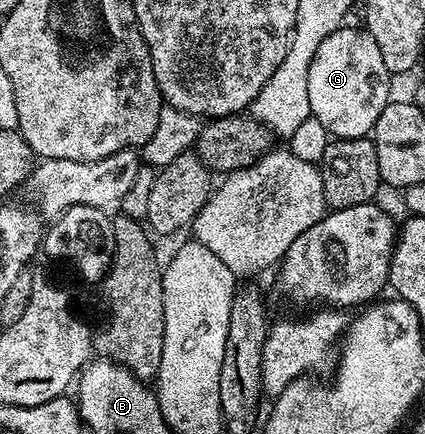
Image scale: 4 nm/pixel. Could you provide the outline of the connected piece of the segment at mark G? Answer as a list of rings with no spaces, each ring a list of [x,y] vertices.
[[[341,26],[322,46],[318,46],[318,54],[314,54],[314,62],[310,62],[309,96],[311,116],[318,118],[325,126],[329,137],[337,140],[363,140],[376,127],[378,114],[390,102],[393,95],[390,74],[386,70],[386,62],[382,62],[382,54],[378,50],[378,42],[363,27],[348,28]]]

